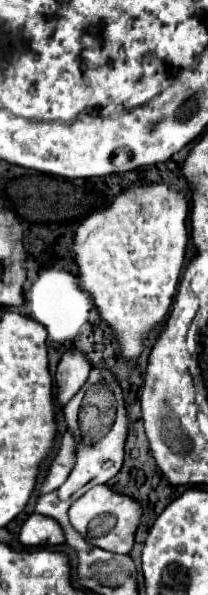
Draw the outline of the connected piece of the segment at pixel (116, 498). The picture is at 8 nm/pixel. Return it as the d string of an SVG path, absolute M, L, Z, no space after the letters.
M106 484L90 488L68 510L72 526L90 544L94 544L94 546L98 546L102 550L108 550L108 552L116 552L116 554L130 554L130 550L134 546L136 530L138 530L138 526L142 522L142 514L144 514L142 512L142 504L136 498L130 498L126 494L120 494L120 492L114 492Z

